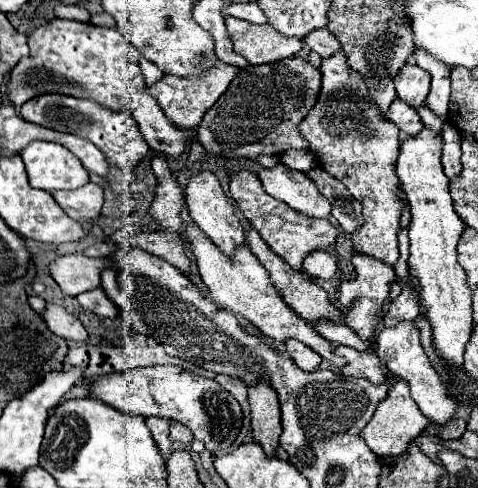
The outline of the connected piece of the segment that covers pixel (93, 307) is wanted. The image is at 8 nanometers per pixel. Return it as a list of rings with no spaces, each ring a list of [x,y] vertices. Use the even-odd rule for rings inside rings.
[[[92,289],[92,291],[80,293],[76,299],[86,311],[92,311],[98,317],[116,317],[118,315],[118,305],[112,303],[102,289]]]

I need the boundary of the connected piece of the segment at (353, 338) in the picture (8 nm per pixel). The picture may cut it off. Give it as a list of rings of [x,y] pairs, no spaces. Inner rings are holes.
[[[324,319],[316,321],[316,323],[310,323],[318,335],[322,335],[324,339],[328,339],[330,343],[334,345],[348,345],[348,347],[354,347],[358,351],[364,351],[366,345],[364,341],[354,333],[350,331],[346,325],[340,325],[340,323],[326,323]]]

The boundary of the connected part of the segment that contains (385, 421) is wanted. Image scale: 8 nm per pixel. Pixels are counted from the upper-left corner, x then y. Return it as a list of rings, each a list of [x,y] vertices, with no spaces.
[[[398,379],[398,381],[390,387],[386,399],[380,403],[380,407],[376,409],[376,413],[374,413],[372,419],[368,421],[368,425],[362,429],[362,439],[366,441],[366,445],[368,445],[378,457],[384,457],[384,455],[396,457],[396,455],[404,453],[406,447],[410,445],[410,441],[414,441],[418,435],[422,435],[428,425],[430,425],[428,419],[424,419],[422,411],[416,407],[414,399],[410,397],[408,387],[404,387],[404,381]]]

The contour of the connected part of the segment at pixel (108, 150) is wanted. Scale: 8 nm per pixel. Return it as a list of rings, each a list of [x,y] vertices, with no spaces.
[[[40,95],[24,103],[20,109],[20,115],[26,121],[32,121],[36,125],[44,125],[48,129],[74,133],[74,135],[90,139],[96,147],[104,151],[106,159],[114,167],[120,167],[124,171],[134,171],[138,161],[148,153],[148,151],[136,151],[136,127],[134,127],[134,117],[130,113],[104,109],[88,99],[76,99],[66,95]]]

